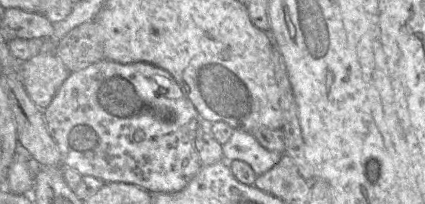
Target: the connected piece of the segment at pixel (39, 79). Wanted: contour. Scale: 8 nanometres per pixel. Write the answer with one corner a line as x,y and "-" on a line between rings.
54,52
38,53
22,62
20,77
30,99
44,110
70,73

